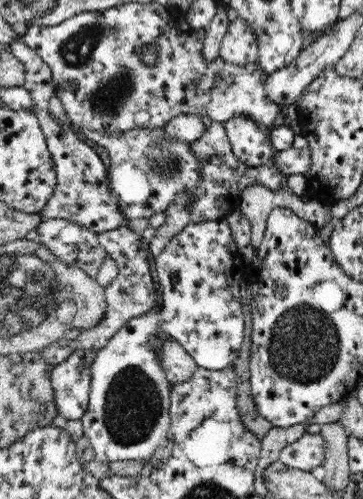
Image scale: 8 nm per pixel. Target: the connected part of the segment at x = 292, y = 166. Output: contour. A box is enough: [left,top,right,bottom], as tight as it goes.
[273,136,312,177]

